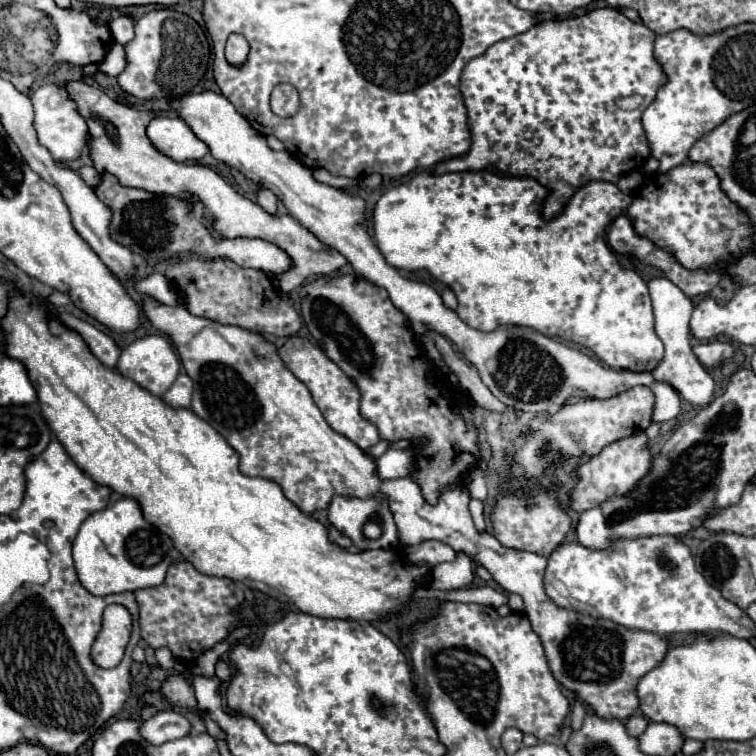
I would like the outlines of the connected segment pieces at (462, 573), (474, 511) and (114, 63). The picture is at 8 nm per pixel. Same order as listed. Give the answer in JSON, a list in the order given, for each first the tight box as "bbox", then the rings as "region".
[{"bbox":[430,554,476,590],"region":[[[458,554],[454,562],[444,562],[438,564],[432,574],[430,574],[430,586],[438,590],[454,590],[454,588],[464,588],[472,584],[476,572],[474,564],[468,556]]]},{"bbox":[470,498,488,530],"region":[[[470,498],[470,514],[472,514],[472,518],[474,518],[474,524],[476,524],[476,528],[478,530],[488,530],[488,526],[486,526],[486,520],[484,520],[484,504],[480,502],[480,500],[476,500],[476,498]]]},{"bbox":[96,42,126,78],"region":[[[118,42],[110,44],[110,50],[106,52],[104,60],[96,64],[98,70],[110,78],[118,78],[118,74],[122,74],[122,70],[126,68],[126,52],[124,46]]]}]

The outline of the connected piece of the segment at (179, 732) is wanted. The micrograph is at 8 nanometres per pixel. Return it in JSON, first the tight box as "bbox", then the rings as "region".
{"bbox":[142,710,192,744],"region":[[[168,710],[168,712],[158,712],[150,720],[146,720],[142,726],[142,736],[150,744],[164,744],[164,742],[188,736],[190,730],[192,726],[186,716],[182,716],[180,712]]]}

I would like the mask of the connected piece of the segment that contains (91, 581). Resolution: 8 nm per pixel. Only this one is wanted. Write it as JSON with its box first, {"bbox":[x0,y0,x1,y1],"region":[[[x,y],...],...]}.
{"bbox":[72,498,172,596],"region":[[[122,498],[114,506],[90,514],[80,526],[72,556],[82,586],[94,596],[158,586],[164,582],[166,570],[172,562],[160,530],[146,522],[140,504],[134,498]]]}

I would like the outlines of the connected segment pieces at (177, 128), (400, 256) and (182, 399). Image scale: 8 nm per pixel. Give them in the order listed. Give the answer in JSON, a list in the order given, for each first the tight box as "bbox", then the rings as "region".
[{"bbox":[146,114,208,162],"region":[[[174,114],[154,118],[146,134],[158,152],[176,162],[196,162],[208,154],[208,146]]]},{"bbox":[372,170,660,372],"region":[[[424,170],[420,174],[416,174],[410,182],[404,182],[400,186],[394,186],[390,190],[386,190],[380,200],[376,202],[374,210],[372,210],[372,224],[374,224],[374,242],[378,248],[382,248],[382,256],[386,258],[386,262],[394,268],[400,270],[428,270],[436,280],[444,282],[446,286],[450,286],[456,294],[456,298],[460,298],[460,310],[456,314],[460,314],[460,320],[466,322],[468,326],[482,330],[482,332],[490,332],[498,326],[504,324],[518,324],[518,326],[526,326],[532,330],[538,330],[546,336],[558,336],[562,340],[580,344],[584,348],[588,348],[590,352],[594,352],[604,364],[608,364],[610,368],[616,370],[634,370],[634,372],[650,372],[656,368],[656,364],[660,362],[660,338],[656,336],[654,331],[654,314],[652,314],[652,300],[648,294],[648,286],[646,282],[634,272],[634,270],[624,270],[616,256],[608,250],[606,242],[604,242],[604,232],[606,226],[610,224],[610,220],[618,218],[632,202],[632,198],[628,194],[624,194],[616,184],[610,182],[590,182],[588,186],[582,186],[566,204],[562,216],[556,216],[552,220],[542,220],[542,200],[546,196],[546,188],[540,186],[536,180],[532,178],[510,178],[510,176],[496,176],[490,172],[446,172],[446,174],[432,174],[430,170]]]},{"bbox":[162,374,192,408],"region":[[[180,374],[176,382],[170,386],[170,390],[162,396],[162,400],[172,408],[180,408],[180,406],[190,408],[190,396],[192,396],[192,382],[186,374]]]}]

